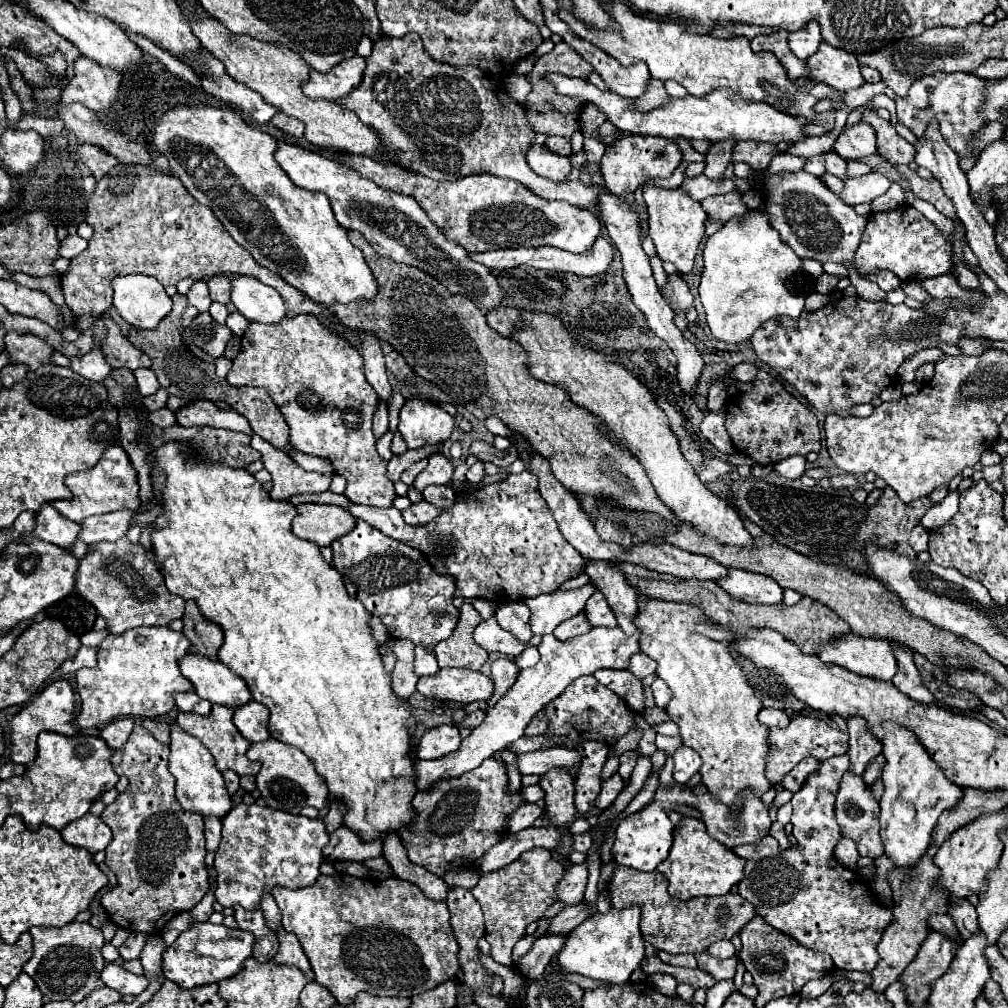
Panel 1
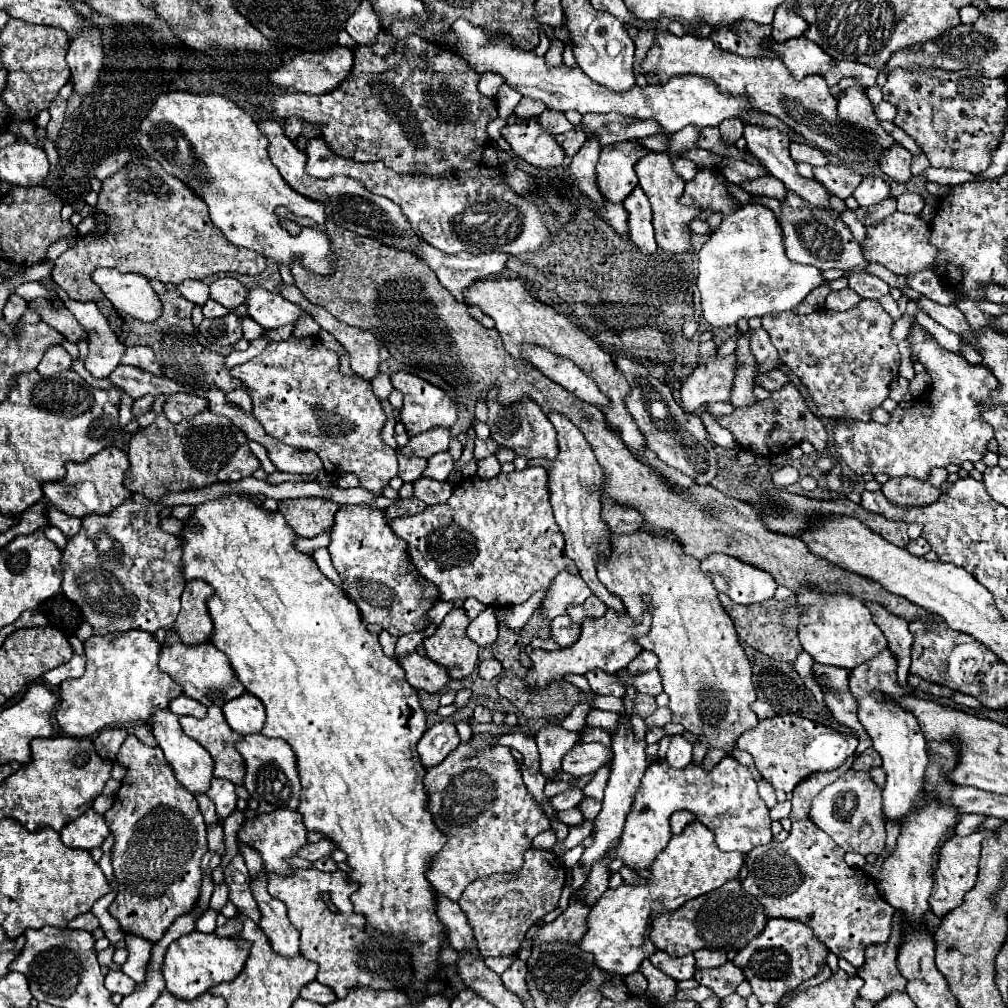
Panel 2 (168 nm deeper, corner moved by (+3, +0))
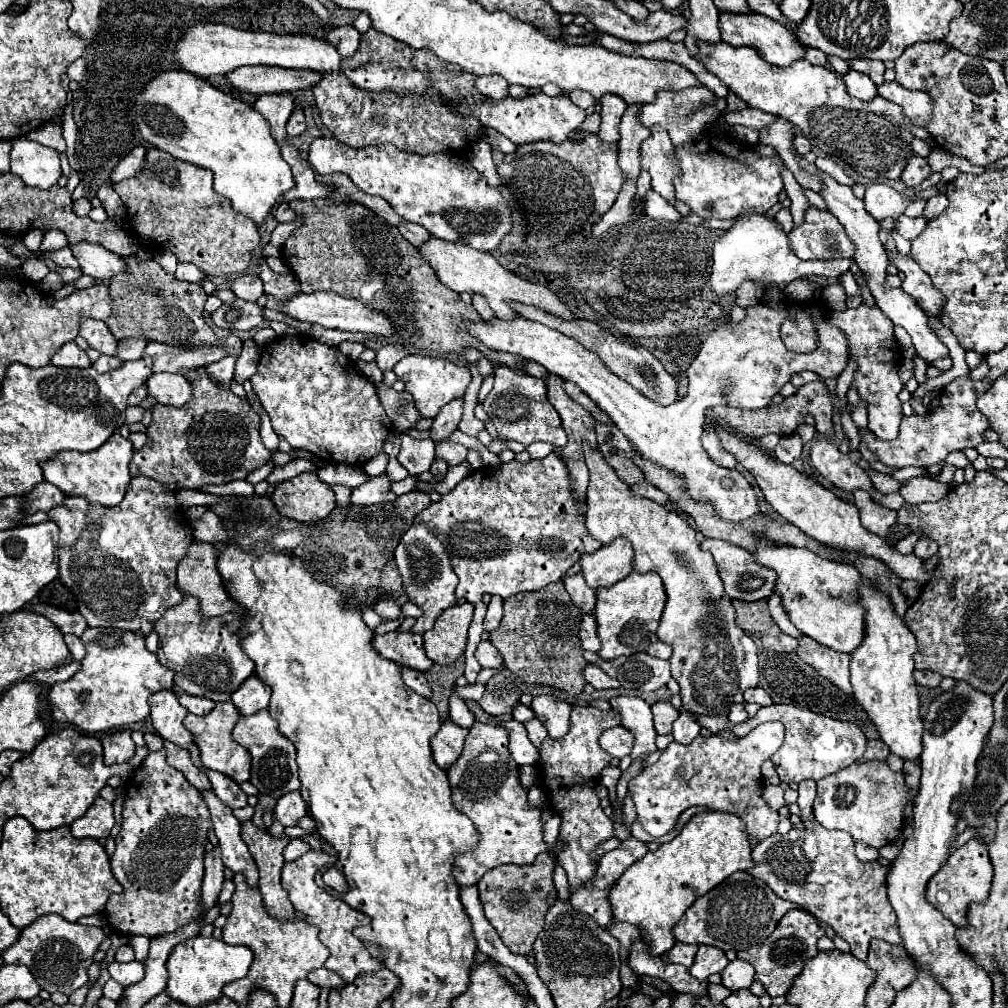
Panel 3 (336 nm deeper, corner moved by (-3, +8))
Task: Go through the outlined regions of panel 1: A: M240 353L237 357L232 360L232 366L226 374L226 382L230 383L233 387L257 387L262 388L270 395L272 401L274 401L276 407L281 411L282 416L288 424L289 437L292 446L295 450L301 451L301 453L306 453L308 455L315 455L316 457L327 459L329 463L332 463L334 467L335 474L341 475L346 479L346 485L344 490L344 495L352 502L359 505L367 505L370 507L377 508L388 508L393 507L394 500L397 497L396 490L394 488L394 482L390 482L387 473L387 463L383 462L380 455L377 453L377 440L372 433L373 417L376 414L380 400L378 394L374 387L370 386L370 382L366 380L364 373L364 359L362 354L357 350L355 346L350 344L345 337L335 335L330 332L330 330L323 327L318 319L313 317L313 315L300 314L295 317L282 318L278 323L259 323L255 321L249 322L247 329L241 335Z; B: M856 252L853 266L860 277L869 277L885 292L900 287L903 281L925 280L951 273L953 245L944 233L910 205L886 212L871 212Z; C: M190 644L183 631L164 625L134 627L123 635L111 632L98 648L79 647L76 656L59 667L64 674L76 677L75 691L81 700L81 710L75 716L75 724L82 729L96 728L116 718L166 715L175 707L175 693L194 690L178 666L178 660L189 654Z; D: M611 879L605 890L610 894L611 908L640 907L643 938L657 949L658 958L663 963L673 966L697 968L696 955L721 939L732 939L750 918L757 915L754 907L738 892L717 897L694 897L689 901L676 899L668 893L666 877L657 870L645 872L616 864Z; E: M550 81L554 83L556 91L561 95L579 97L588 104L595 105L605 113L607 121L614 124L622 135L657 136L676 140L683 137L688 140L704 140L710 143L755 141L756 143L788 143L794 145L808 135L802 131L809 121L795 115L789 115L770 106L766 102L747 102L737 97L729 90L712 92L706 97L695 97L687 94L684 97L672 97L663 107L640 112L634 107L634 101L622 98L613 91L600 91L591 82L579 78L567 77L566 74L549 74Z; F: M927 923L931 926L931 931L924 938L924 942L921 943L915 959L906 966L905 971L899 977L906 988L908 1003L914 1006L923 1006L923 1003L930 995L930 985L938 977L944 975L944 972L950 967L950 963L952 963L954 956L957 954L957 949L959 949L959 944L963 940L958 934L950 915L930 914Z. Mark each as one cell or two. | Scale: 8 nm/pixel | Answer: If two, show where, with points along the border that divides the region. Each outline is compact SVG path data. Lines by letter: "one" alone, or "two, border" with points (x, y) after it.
A: one
B: two, border (867, 276), (876, 270), (886, 269), (893, 272), (902, 281)
C: two, border (97, 648), (95, 666), (80, 668), (74, 673)
D: two, border (657, 950), (665, 950), (671, 953), (693, 953), (695, 955)
E: one
F: two, border (931, 929), (945, 931), (959, 943)

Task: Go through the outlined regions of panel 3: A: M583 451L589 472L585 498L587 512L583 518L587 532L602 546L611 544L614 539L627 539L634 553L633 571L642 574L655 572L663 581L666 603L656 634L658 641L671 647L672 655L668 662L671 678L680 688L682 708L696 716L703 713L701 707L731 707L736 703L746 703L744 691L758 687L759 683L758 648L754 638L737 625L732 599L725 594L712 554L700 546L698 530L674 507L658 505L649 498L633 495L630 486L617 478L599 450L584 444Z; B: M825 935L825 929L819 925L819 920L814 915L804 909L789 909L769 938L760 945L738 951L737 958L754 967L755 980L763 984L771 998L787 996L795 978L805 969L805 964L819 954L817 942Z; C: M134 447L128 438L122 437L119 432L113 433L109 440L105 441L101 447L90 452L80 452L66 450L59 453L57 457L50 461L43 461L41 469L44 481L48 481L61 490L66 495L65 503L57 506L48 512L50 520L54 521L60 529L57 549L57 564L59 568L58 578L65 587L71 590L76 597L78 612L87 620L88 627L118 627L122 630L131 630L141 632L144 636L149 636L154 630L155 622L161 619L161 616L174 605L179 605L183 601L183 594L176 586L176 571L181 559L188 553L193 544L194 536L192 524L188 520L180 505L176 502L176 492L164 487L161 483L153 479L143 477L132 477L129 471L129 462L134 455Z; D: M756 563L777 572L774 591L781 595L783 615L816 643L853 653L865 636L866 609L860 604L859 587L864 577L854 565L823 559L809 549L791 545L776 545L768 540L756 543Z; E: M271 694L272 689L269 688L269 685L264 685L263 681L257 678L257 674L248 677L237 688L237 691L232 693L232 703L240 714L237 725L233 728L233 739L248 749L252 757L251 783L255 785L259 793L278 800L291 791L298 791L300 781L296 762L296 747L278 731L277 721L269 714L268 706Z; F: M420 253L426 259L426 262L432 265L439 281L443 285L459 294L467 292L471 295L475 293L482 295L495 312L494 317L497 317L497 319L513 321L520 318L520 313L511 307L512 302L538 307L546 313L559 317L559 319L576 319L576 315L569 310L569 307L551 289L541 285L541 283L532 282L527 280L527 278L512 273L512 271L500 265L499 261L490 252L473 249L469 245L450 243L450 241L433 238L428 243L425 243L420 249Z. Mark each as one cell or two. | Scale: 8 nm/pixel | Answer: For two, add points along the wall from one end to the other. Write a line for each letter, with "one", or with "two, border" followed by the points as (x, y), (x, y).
A: one
B: one
C: two, border (132, 477), (123, 498), (116, 505), (106, 506), (89, 502), (82, 496), (66, 496)
D: one
E: two, border (267, 710), (261, 709), (252, 714), (240, 716)
F: one

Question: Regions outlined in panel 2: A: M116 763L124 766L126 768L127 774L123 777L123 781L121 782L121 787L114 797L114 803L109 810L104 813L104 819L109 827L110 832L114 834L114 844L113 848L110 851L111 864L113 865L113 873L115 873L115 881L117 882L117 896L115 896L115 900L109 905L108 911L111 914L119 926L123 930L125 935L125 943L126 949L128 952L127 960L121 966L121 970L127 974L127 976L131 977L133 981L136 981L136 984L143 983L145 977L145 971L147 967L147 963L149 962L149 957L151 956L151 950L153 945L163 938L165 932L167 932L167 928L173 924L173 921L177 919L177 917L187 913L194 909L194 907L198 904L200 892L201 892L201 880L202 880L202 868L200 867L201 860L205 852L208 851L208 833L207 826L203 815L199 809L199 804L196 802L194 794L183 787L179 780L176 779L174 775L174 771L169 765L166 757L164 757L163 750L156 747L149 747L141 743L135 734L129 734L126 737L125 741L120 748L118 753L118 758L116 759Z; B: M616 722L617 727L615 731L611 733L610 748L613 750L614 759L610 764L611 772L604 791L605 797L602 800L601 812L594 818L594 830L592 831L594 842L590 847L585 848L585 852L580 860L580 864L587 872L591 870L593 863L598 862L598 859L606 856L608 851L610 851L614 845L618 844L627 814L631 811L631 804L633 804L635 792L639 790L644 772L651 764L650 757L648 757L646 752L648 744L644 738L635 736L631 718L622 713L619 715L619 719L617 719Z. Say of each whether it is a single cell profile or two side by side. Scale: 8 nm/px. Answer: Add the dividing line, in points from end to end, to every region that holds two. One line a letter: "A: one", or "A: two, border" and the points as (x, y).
A: two, border (126, 934), (136, 934), (146, 938), (153, 944)
B: one

